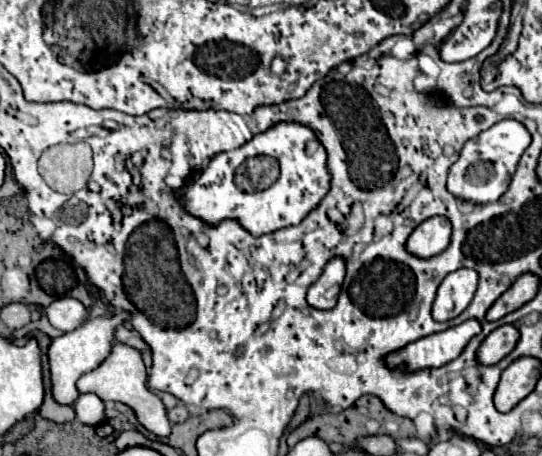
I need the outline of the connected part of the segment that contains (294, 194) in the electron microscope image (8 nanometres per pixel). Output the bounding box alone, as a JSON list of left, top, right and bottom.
[184,122,332,236]

